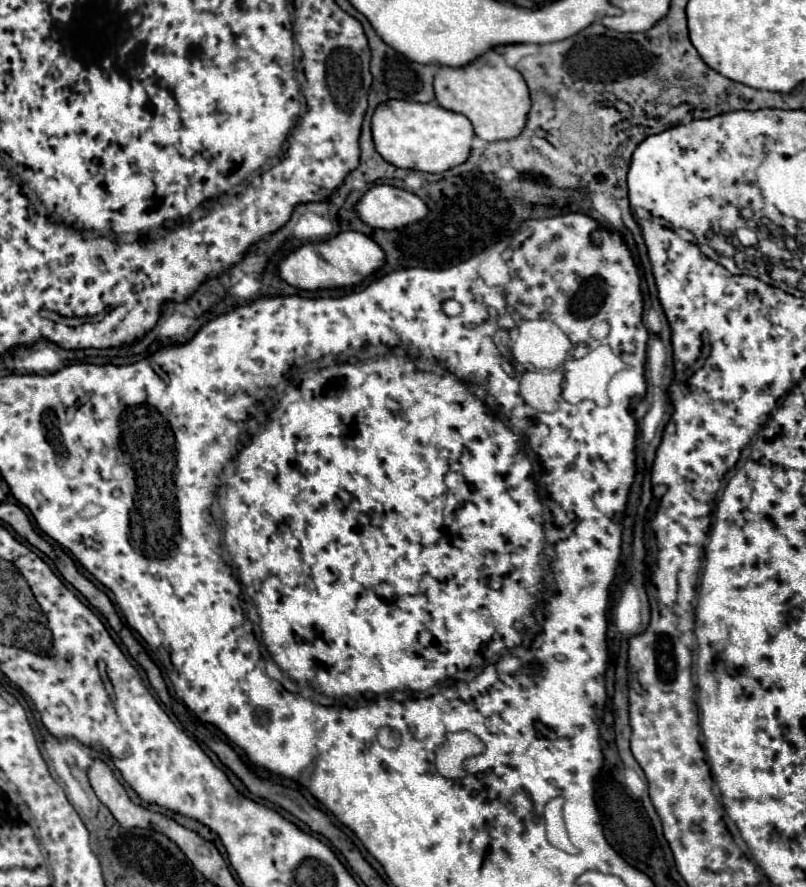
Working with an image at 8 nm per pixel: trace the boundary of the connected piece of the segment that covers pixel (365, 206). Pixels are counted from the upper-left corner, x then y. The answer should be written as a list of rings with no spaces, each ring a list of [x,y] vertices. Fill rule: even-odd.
[[[387,184],[371,188],[357,202],[355,210],[365,224],[381,230],[399,230],[429,214],[427,204],[419,196]]]

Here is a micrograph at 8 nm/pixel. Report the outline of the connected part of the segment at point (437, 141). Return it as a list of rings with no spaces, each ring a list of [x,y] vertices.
[[[383,102],[377,106],[373,120],[373,142],[377,152],[397,168],[409,168],[429,174],[443,174],[471,156],[473,126],[463,114],[443,110],[437,104],[419,102]]]

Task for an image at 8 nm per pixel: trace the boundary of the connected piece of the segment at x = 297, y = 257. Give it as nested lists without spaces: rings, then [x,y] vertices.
[[[341,232],[327,242],[313,242],[293,250],[279,264],[279,276],[287,284],[299,290],[307,292],[335,290],[335,288],[351,288],[361,284],[375,270],[383,268],[383,264],[385,264],[385,252],[369,236],[359,232]]]

